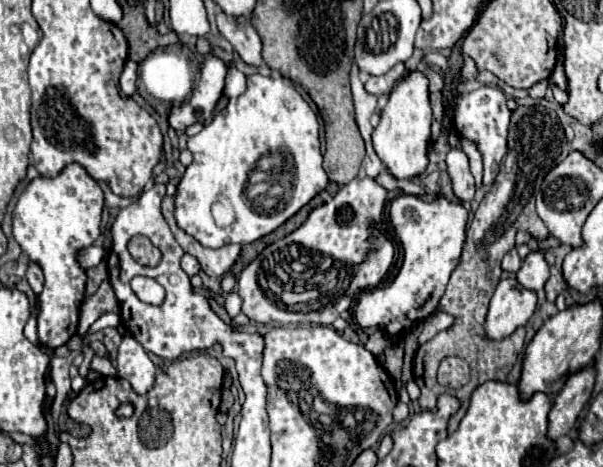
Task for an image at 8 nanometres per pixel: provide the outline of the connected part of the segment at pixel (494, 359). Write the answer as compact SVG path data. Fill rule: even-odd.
M521 99L519 109L513 111L511 127L509 127L509 151L507 157L501 163L501 171L489 189L489 193L483 197L479 209L473 215L473 221L467 229L467 241L461 253L461 261L457 269L451 275L451 281L441 297L439 309L443 313L449 313L455 317L455 323L437 333L433 339L423 343L417 349L415 361L413 361L413 377L421 389L419 405L423 409L435 409L437 395L441 393L453 393L461 399L461 409L451 417L449 421L449 433L455 433L461 419L467 413L471 393L489 379L505 381L509 371L513 369L519 353L525 349L525 327L515 329L509 337L503 337L499 341L489 339L485 335L485 317L489 309L489 301L495 293L495 287L501 279L501 259L503 255L513 249L515 233L517 229L527 229L533 237L541 239L547 237L547 227L535 213L535 191L539 189L543 177L549 169L553 169L563 157L569 153L569 143L563 135L563 125L557 119L557 113L543 105L543 101L537 99ZM457 355L463 357L471 367L471 379L465 387L457 391L449 391L445 387L439 387L437 383L437 367L441 359Z

